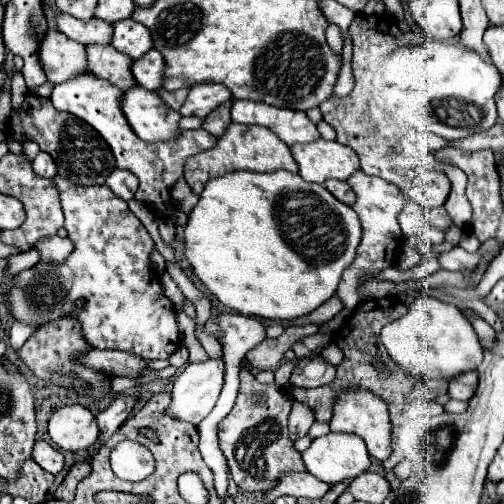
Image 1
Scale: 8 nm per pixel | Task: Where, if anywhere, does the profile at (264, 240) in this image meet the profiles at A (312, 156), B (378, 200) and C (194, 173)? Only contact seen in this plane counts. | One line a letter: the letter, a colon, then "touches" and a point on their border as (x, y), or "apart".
A: touches (309, 181)
B: touches (356, 248)
C: touches (249, 170)

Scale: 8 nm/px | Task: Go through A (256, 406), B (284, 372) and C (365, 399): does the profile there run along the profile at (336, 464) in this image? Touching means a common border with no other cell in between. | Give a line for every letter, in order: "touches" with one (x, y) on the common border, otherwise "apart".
A: touches (303, 462)
B: apart
C: touches (356, 435)

